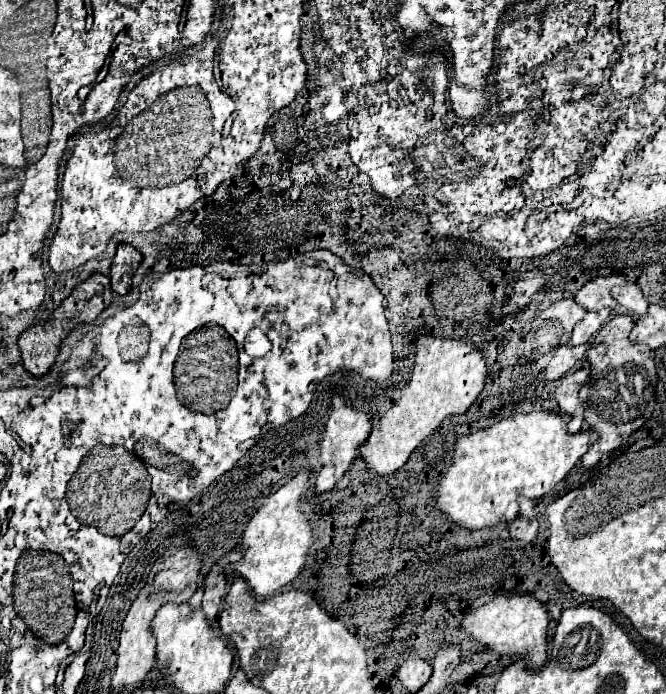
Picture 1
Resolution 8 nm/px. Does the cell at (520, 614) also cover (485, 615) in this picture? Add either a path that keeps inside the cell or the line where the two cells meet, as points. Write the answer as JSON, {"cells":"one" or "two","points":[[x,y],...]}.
{"cells":"one","points":[[502,619]]}

